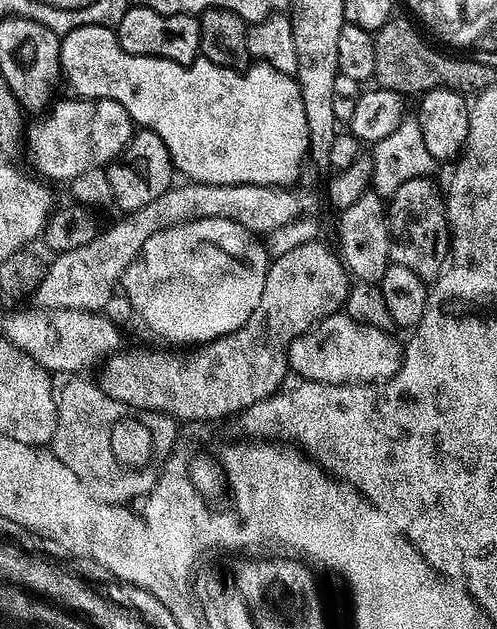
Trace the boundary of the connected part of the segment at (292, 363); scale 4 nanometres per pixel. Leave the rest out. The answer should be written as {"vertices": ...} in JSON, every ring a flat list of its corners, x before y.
{"vertices":[[345,314,326,316,292,342,287,362,290,371,294,375,296,372,300,381,312,380,322,384,386,382,398,374,403,364,404,345,398,344,393,337,391,332,377,330,377,326,353,322,353,318]]}

